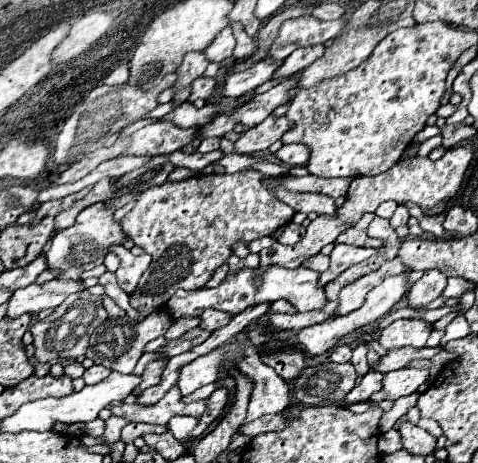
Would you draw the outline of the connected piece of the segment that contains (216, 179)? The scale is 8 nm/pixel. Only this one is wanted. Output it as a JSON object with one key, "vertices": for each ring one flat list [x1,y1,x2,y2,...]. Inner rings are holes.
{"vertices":[[243,170,237,174,201,174,187,178,183,182,163,182,159,186,151,186,147,192,139,194,135,208,121,220,121,226,129,240,141,246,147,254,153,256,149,270,139,280,137,290,129,296,129,302,143,316,149,316,153,310,167,304,167,300,179,290,195,290,203,288,205,282,211,280,213,272,231,256,231,246,235,242,253,242,261,236,273,234,277,228,291,222,295,210,281,200,277,200,265,188,267,176,255,170]]}

